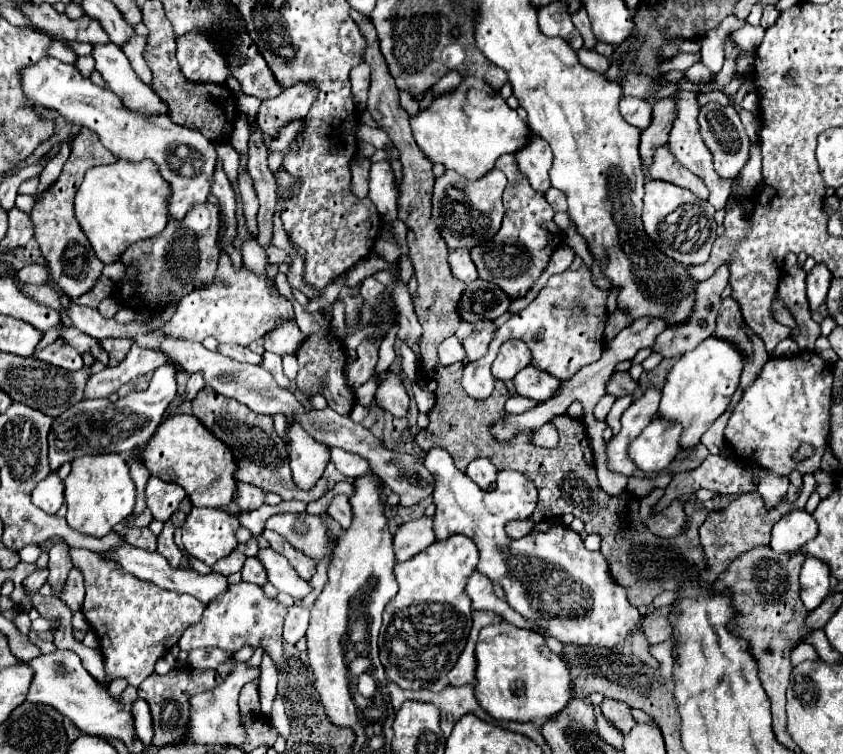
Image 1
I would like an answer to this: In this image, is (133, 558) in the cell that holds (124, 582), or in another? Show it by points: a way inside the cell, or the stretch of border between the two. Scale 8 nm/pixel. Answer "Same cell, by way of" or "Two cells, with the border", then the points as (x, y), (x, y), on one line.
Two cells, with the border (103, 556), (104, 558), (116, 561), (127, 573), (131, 573), (131, 575), (135, 575), (139, 579), (150, 581), (160, 588), (178, 594)

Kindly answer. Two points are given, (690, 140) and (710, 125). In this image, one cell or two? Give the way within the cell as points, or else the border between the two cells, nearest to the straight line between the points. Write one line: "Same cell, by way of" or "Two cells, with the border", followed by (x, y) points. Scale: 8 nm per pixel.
Two cells, with the border (701, 107), (698, 116), (700, 134), (707, 149), (712, 153), (715, 171), (719, 174), (719, 177), (733, 180)

